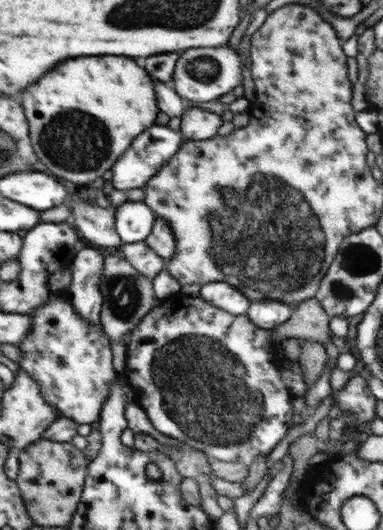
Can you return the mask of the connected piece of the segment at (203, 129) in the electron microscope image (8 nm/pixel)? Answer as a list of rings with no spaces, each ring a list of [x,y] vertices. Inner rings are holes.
[[[187,107],[181,118],[181,131],[188,140],[209,140],[223,126],[221,115],[199,107]]]

